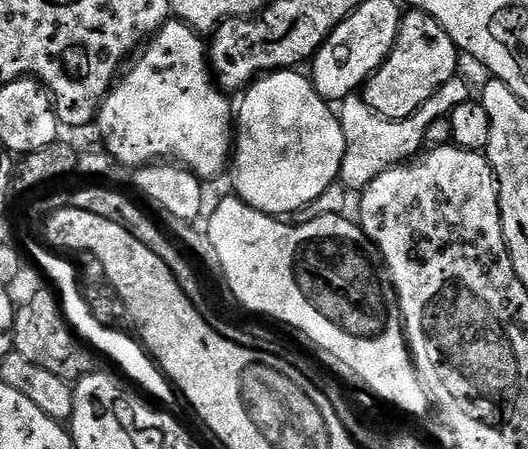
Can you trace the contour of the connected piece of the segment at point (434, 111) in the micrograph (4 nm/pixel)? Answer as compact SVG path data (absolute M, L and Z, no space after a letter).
M455 75L448 83L444 83L444 87L440 87L440 91L436 91L436 95L432 95L432 99L428 99L428 103L424 103L415 113L408 115L408 119L399 121L382 117L376 111L372 111L372 107L368 107L365 96L345 97L337 110L338 122L344 131L341 184L350 191L364 190L368 187L368 183L372 183L372 179L376 179L376 175L419 156L426 132L441 117L442 120L449 118L454 108L469 102L471 97L469 87L461 81L461 76Z

